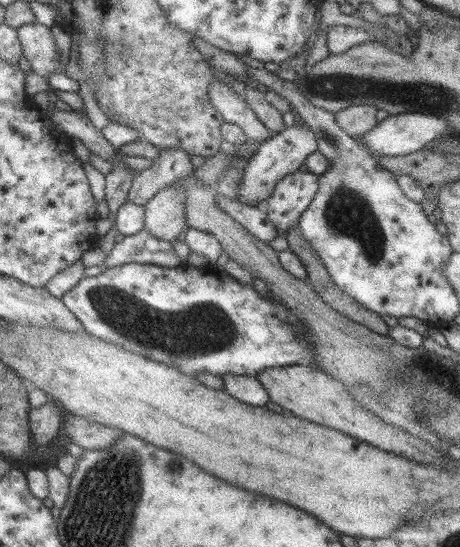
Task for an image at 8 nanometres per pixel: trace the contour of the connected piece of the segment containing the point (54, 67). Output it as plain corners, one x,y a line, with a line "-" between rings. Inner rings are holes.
35,21
33,24
20,26
16,33
30,71
46,79
50,74
64,72
66,65
60,66
60,54
49,28

